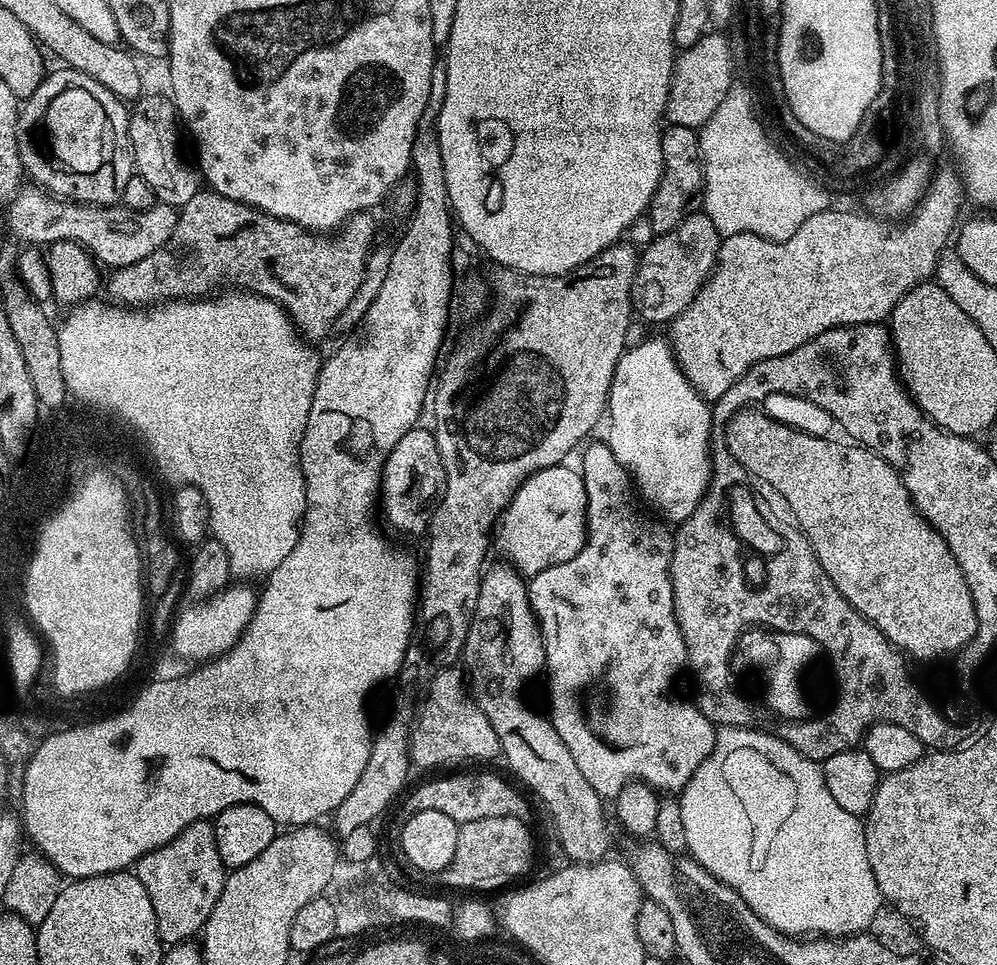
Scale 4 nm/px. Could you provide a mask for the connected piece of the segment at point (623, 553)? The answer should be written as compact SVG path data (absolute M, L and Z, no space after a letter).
M607 442L591 444L589 443L583 449L583 452L585 451L584 461L578 464L586 486L588 540L582 546L582 550L578 550L578 554L574 558L570 558L570 562L550 566L527 581L528 597L536 612L536 619L540 621L540 633L544 639L544 662L546 673L548 672L548 688L552 691L550 719L554 730L558 730L558 738L562 738L562 742L566 742L566 750L570 750L570 755L578 765L578 770L582 770L586 782L590 782L590 786L594 786L594 790L602 798L615 798L627 784L633 782L648 784L660 794L679 794L684 791L686 782L690 782L694 770L698 770L698 766L702 766L702 762L708 757L710 750L714 750L718 728L713 724L712 719L701 710L695 699L687 700L686 697L676 693L676 679L680 676L680 667L682 669L685 667L688 648L684 645L674 610L674 581L672 579L674 536L671 531L668 533L659 524L659 522L661 523L659 519L651 520L636 505L638 496L634 491L633 481L622 466L622 462L618 462L618 458L614 458L614 450L610 450Z

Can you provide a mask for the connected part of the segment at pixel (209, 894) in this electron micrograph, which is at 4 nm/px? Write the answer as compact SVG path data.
M196 820L190 826L186 826L182 834L136 861L134 875L140 879L142 886L146 886L146 894L150 894L150 906L154 906L161 941L168 946L191 941L195 932L196 935L203 933L204 924L210 918L210 910L214 910L224 885L226 869L218 854L215 827L209 821Z

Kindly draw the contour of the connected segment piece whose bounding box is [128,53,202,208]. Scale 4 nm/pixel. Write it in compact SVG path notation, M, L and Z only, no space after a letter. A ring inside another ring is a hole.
M133 53L132 56L140 84L140 94L131 109L128 122L134 166L137 173L154 187L159 203L181 208L201 189L202 178L199 167L190 156L188 158L182 153L180 146L180 126L171 98L173 79L170 76L169 60L160 55Z

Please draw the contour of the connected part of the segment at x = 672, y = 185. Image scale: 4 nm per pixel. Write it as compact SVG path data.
M673 124L665 127L662 135L664 169L646 213L647 219L652 219L653 233L656 234L675 232L676 227L688 217L688 213L701 211L704 190L704 161L700 154L697 129Z

